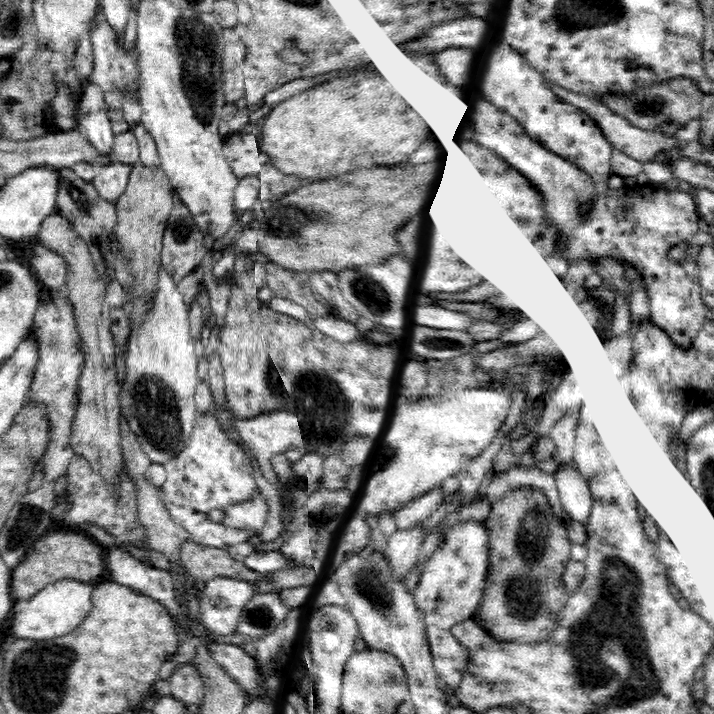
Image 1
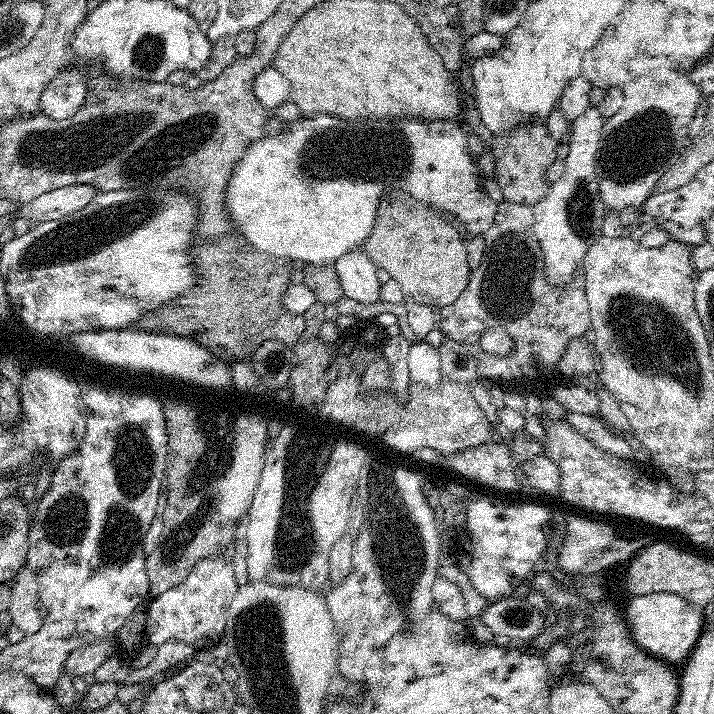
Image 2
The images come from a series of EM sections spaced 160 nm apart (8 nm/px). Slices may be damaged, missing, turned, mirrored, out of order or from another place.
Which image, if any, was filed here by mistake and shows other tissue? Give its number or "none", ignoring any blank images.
none

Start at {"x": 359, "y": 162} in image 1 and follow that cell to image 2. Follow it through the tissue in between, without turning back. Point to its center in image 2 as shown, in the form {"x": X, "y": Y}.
{"x": 358, "y": 56}

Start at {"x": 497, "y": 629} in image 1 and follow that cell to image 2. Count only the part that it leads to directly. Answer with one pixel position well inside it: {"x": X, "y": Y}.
{"x": 215, "y": 474}

